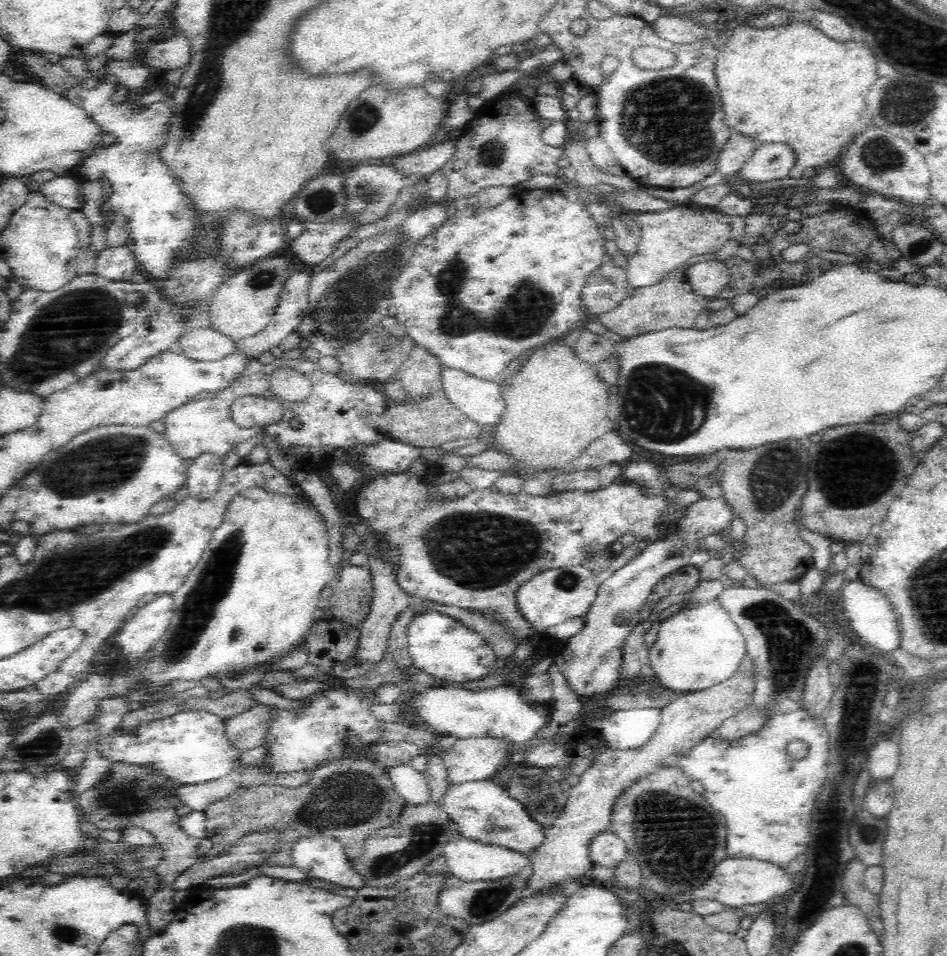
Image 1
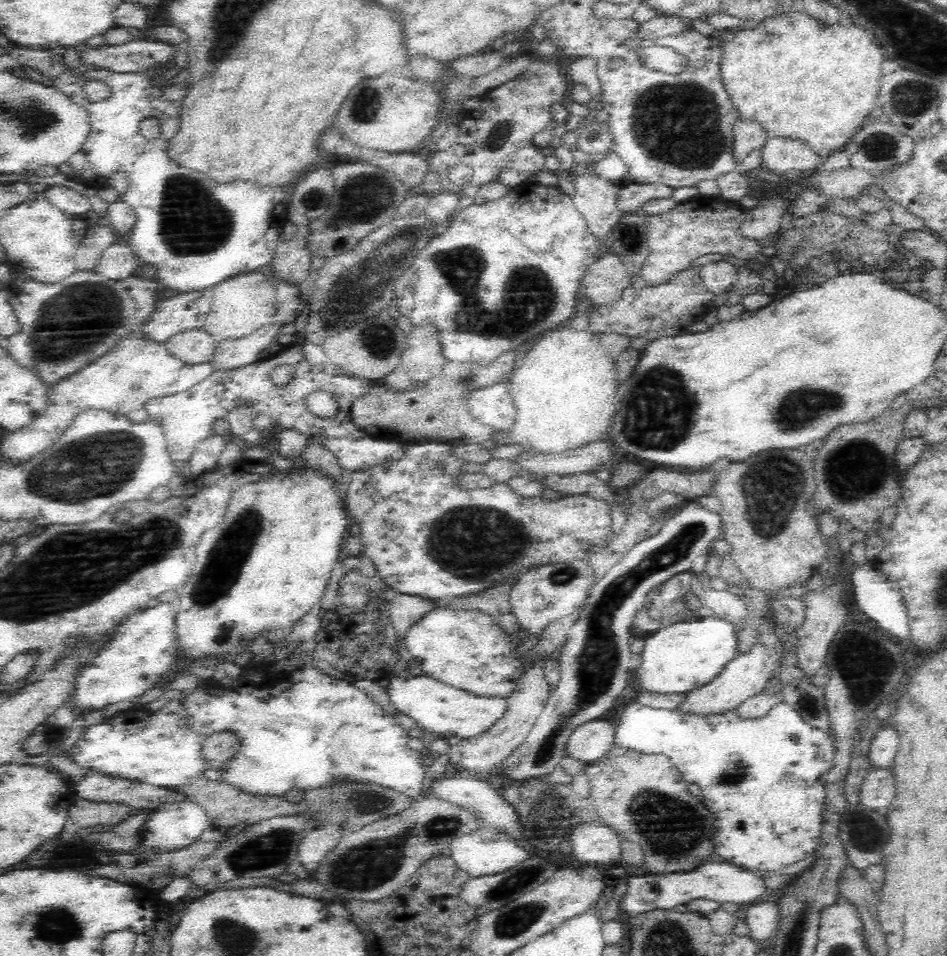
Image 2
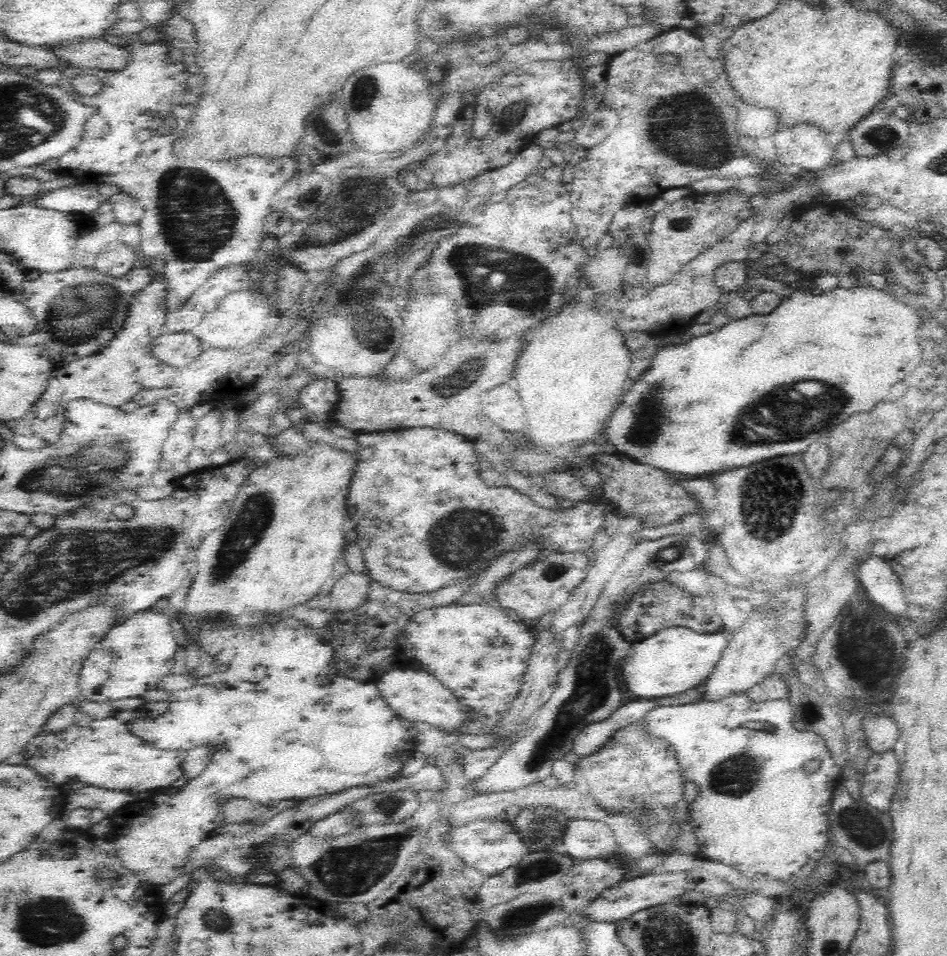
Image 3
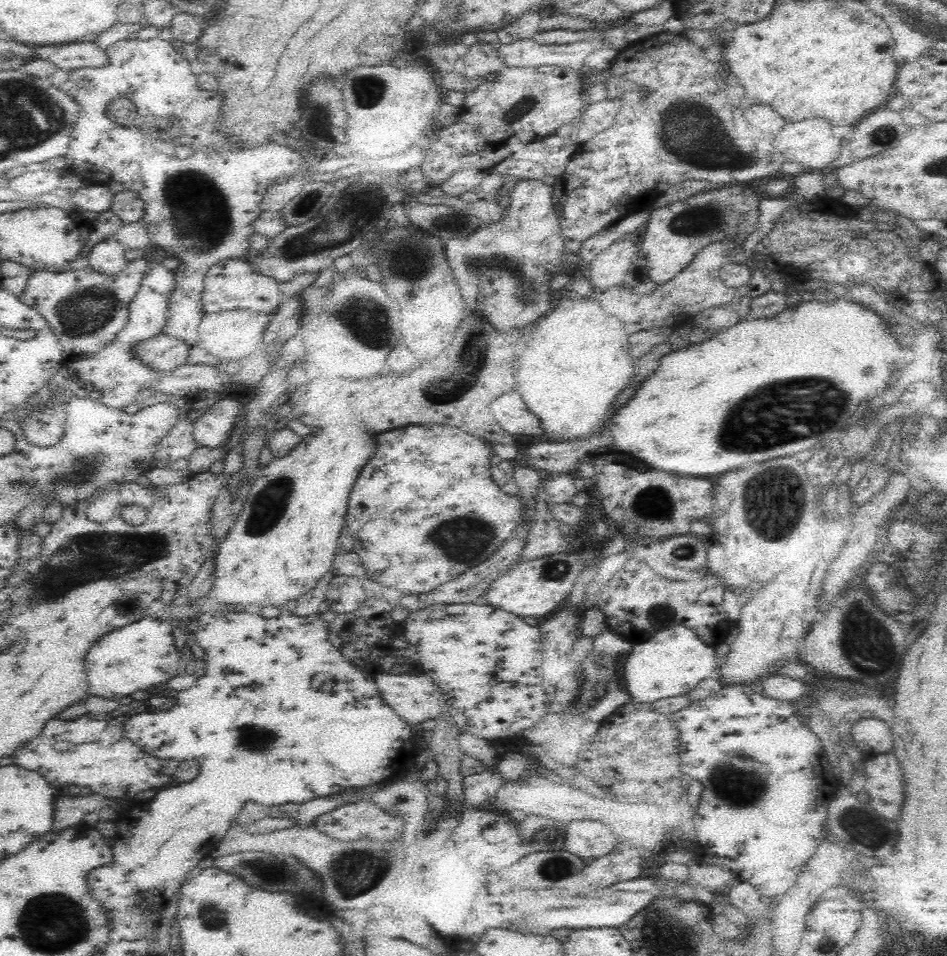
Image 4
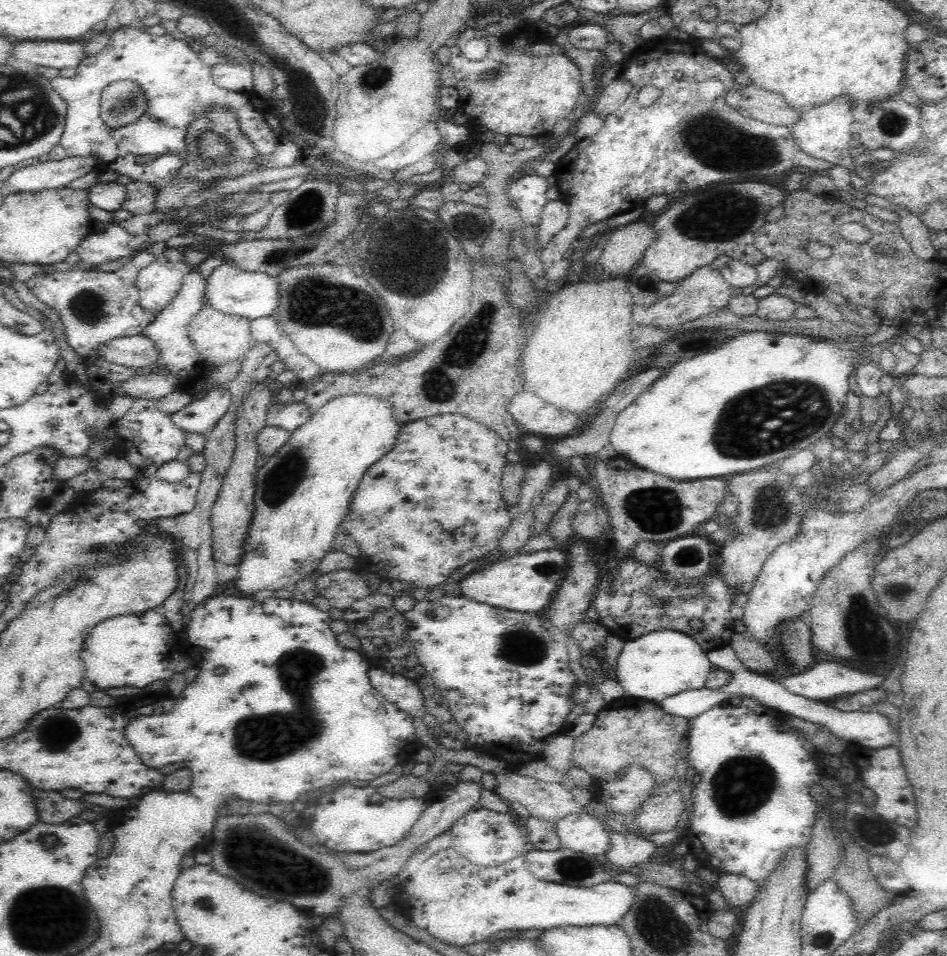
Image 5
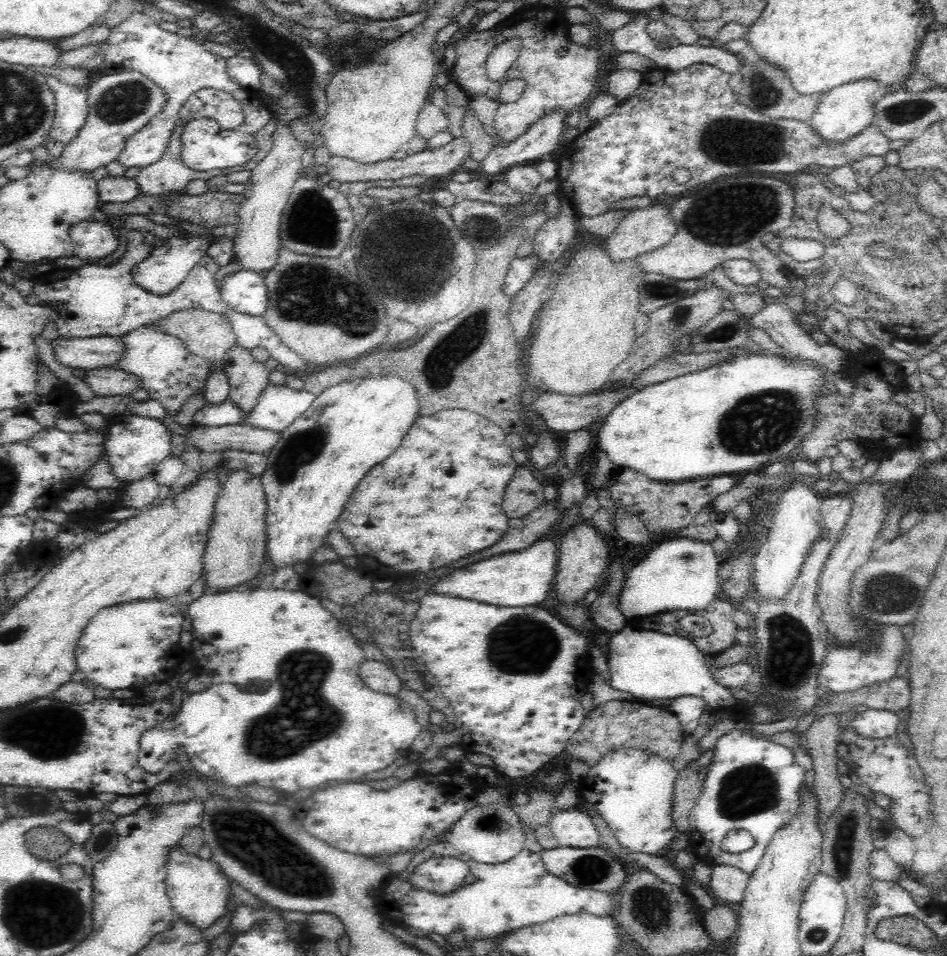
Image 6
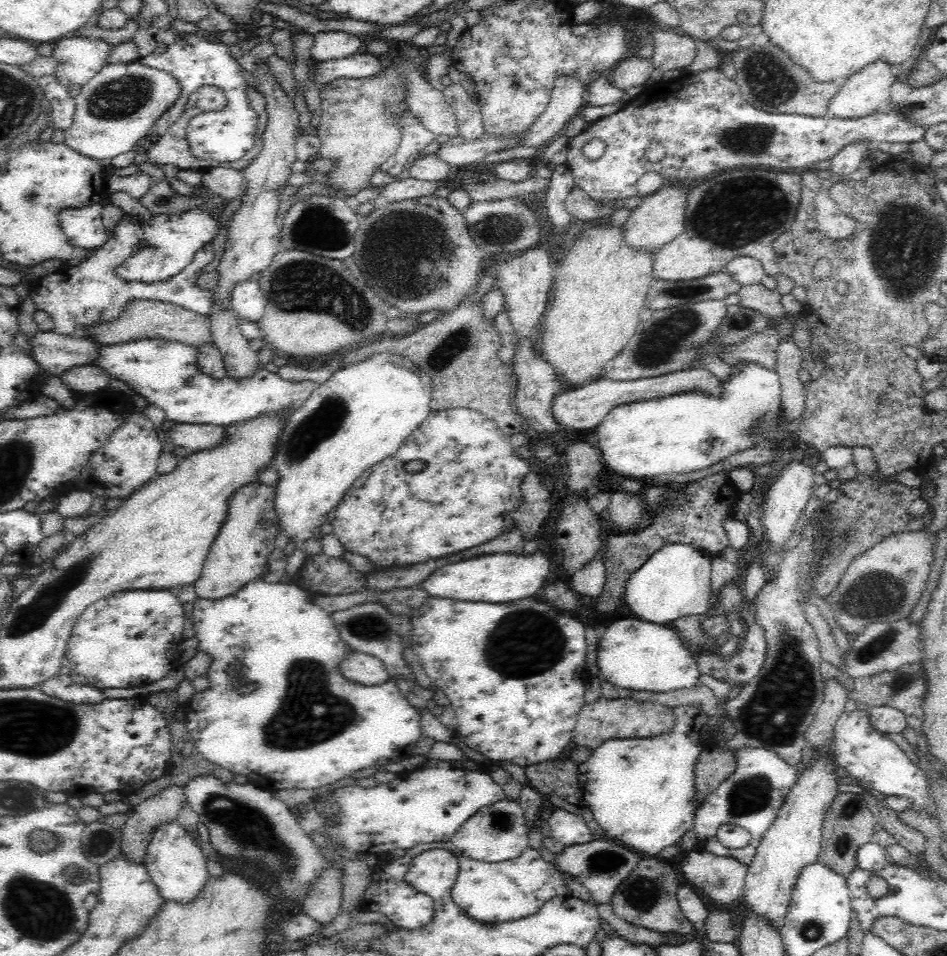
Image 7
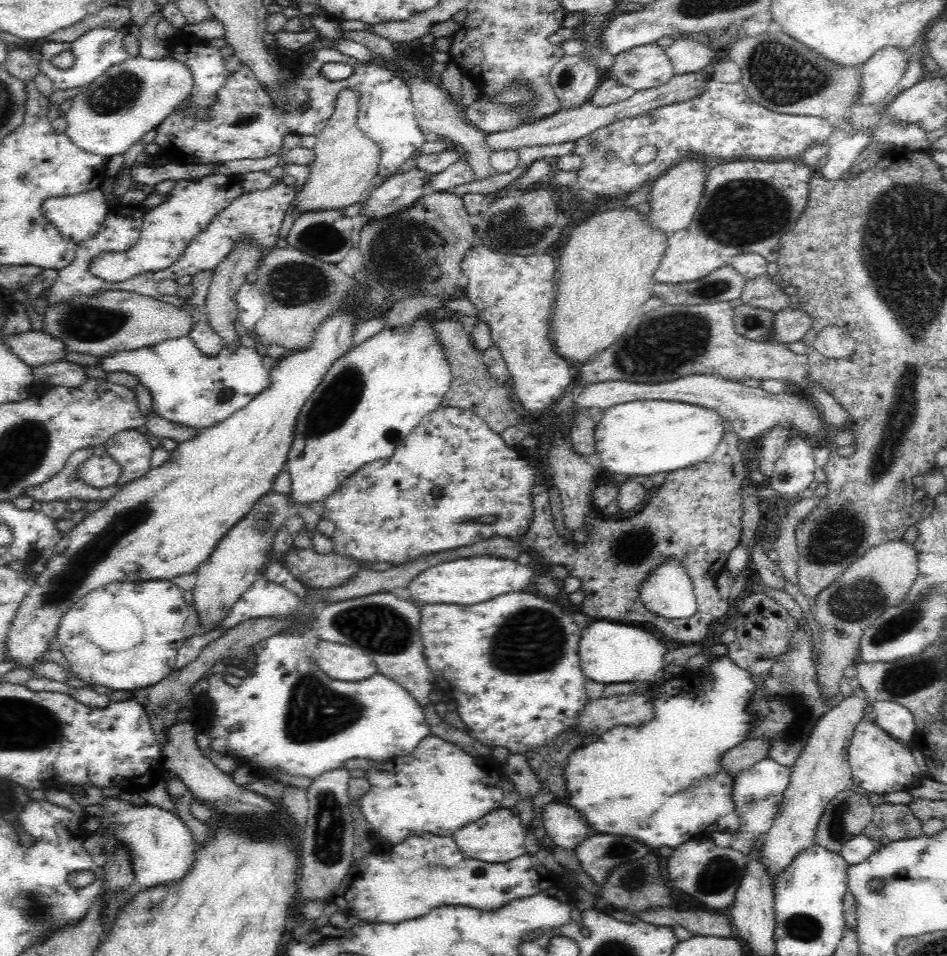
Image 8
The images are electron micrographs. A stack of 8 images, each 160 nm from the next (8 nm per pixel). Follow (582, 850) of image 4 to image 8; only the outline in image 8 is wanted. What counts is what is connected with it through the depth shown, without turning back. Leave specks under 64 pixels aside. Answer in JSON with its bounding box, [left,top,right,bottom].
[542,802,589,850]

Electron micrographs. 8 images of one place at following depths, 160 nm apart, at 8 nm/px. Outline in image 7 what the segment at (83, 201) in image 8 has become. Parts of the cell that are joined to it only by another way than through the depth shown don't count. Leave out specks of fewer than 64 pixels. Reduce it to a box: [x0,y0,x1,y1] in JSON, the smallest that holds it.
[59,201,109,253]

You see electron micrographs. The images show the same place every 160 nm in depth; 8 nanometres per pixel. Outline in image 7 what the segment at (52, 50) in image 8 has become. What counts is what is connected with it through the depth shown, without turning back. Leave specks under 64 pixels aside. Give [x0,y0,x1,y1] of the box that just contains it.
[52,37,111,87]

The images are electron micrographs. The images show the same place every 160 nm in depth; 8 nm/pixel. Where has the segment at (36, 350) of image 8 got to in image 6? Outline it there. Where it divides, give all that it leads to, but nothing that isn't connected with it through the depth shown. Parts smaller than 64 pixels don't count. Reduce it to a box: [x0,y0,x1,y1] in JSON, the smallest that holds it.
[54,336,126,370]

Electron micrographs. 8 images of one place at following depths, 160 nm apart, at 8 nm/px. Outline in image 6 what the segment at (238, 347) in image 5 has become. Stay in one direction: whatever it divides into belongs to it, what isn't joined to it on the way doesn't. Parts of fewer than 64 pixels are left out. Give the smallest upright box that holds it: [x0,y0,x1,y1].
[153,309,237,364]

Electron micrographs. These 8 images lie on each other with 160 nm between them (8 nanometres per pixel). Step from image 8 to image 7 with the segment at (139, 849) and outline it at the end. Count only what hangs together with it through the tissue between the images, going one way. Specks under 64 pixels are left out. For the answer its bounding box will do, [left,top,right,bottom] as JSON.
[144,821,210,903]

